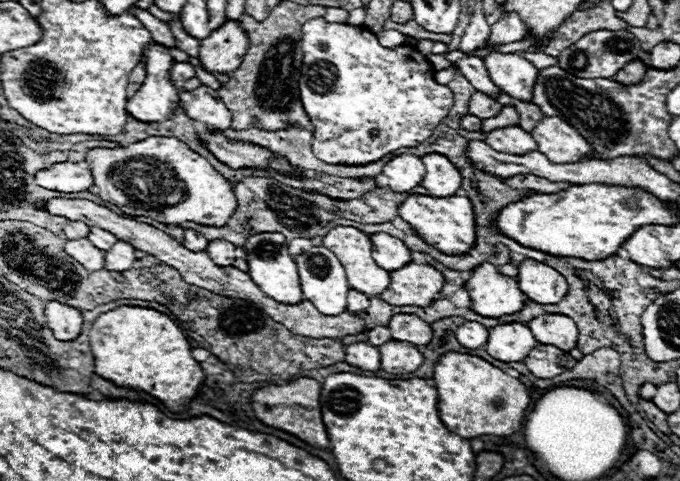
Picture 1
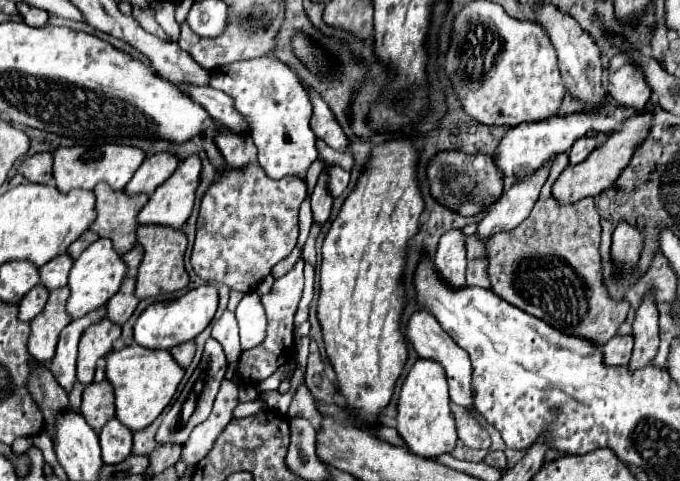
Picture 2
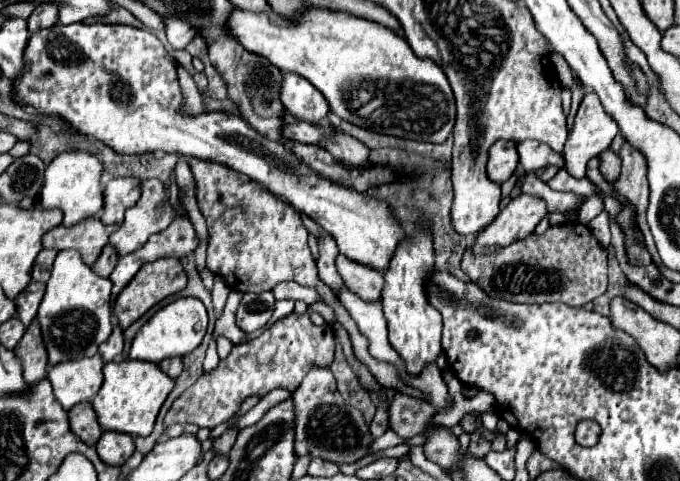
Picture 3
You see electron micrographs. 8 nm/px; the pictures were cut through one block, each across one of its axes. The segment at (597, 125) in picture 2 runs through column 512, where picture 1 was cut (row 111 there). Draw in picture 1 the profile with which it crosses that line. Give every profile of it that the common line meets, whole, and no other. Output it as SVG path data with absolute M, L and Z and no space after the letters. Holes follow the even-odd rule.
M152 44L150 48L146 48L142 62L148 68L146 80L142 84L142 88L126 102L126 112L130 116L134 116L140 122L162 122L162 120L170 120L176 112L178 112L178 90L172 86L170 82L170 64L174 64L174 58L164 52L164 48L160 44Z

